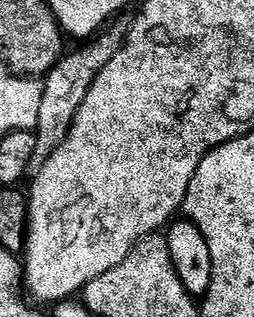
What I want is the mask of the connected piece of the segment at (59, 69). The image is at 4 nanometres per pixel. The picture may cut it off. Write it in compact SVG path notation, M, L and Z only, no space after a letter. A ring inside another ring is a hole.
M111 28L76 46L73 52L72 49L65 51L59 62L43 77L42 102L39 103L38 122L34 129L36 145L32 159L33 169L40 169L50 158L50 154L54 154L54 150L58 150L62 142L66 142L66 134L70 134L72 120L78 114L82 102L86 102L86 94L90 94L90 86L94 86L94 78L98 78L98 74L106 70L106 62L110 62L110 58L114 58L114 54L120 49L126 35L125 29Z

